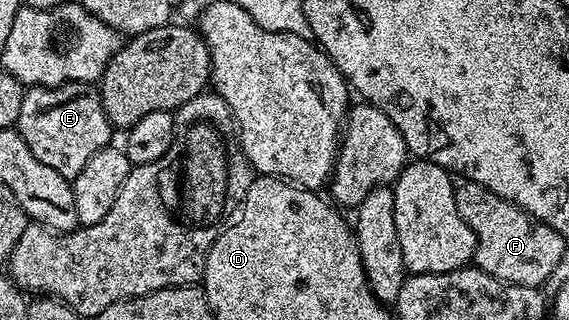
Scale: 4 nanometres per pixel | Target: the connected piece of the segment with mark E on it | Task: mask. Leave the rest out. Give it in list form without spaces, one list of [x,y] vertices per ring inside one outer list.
[[[65,82],[62,86],[29,87],[24,96],[24,105],[20,108],[16,129],[24,144],[32,148],[32,156],[36,156],[40,164],[48,164],[48,168],[56,168],[60,176],[71,180],[78,175],[80,168],[84,168],[84,164],[88,164],[88,160],[92,160],[92,156],[96,156],[96,152],[100,152],[100,148],[111,145],[112,142],[110,138],[112,127],[105,114],[99,87],[89,82]]]

